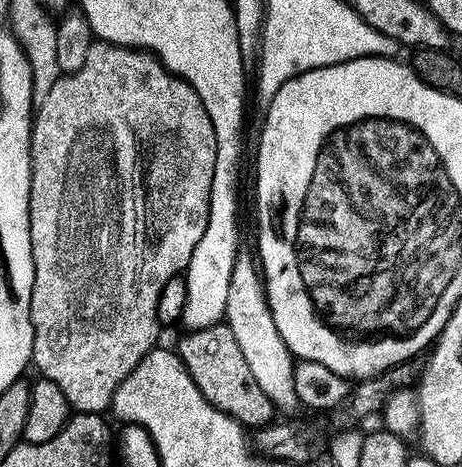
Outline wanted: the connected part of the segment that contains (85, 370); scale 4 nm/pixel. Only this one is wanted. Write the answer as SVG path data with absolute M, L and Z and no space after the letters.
M95 41L89 47L87 57L83 61L83 65L79 65L79 69L73 75L62 74L61 79L57 79L45 91L45 96L40 96L39 102L35 107L33 116L33 132L29 138L29 156L31 157L31 189L29 190L29 232L31 233L31 257L33 258L33 288L31 289L31 305L29 312L31 313L31 325L33 326L33 357L32 366L41 370L40 374L46 379L50 379L63 391L63 397L67 397L70 408L77 413L101 413L112 404L113 394L118 385L126 379L131 373L131 369L135 369L135 365L139 365L139 361L147 352L152 351L158 342L157 330L159 324L157 321L157 306L159 305L159 293L163 293L163 285L167 285L167 281L171 281L173 275L179 275L189 266L195 245L199 245L199 241L203 237L203 233L207 229L207 221L209 220L209 194L211 193L211 185L214 181L214 173L217 170L217 138L215 137L214 126L211 125L211 119L207 116L207 111L203 107L203 103L199 100L199 93L195 93L195 89L191 89L191 85L187 81L183 81L178 75L173 74L164 63L155 55L150 55L147 51L139 51L136 47L120 47L114 43L103 43Z

